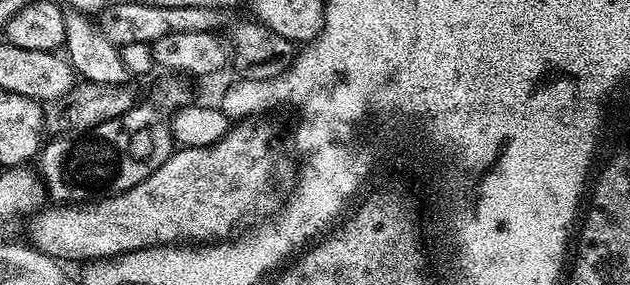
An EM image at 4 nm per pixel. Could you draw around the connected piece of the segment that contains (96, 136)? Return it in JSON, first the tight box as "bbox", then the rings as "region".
{"bbox":[37,105,173,205],"region":[[[136,105],[128,109],[121,117],[94,127],[86,135],[52,138],[42,148],[37,159],[37,167],[42,174],[43,183],[47,186],[48,196],[56,204],[87,205],[97,199],[108,199],[111,195],[125,193],[133,189],[133,185],[141,185],[141,181],[145,181],[149,173],[165,165],[165,161],[171,154],[173,154],[173,138],[168,120],[163,120],[151,107]]]}

